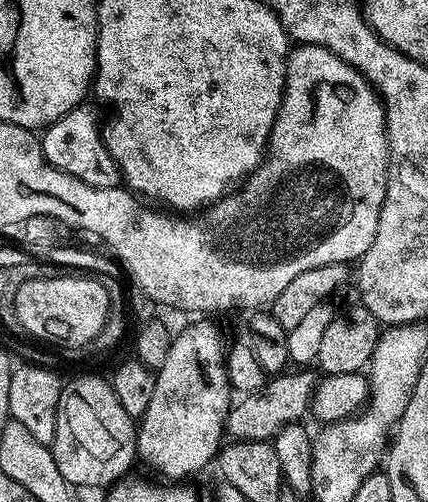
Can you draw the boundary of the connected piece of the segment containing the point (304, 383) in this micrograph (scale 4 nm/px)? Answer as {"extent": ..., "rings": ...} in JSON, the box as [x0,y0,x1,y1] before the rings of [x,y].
{"extent":[226,370,317,441],"rings":[[[309,370],[284,372],[268,379],[266,385],[253,393],[244,395],[232,407],[227,416],[226,431],[240,441],[266,441],[272,439],[281,427],[296,423],[309,408],[310,396],[317,384],[315,376]]]}

